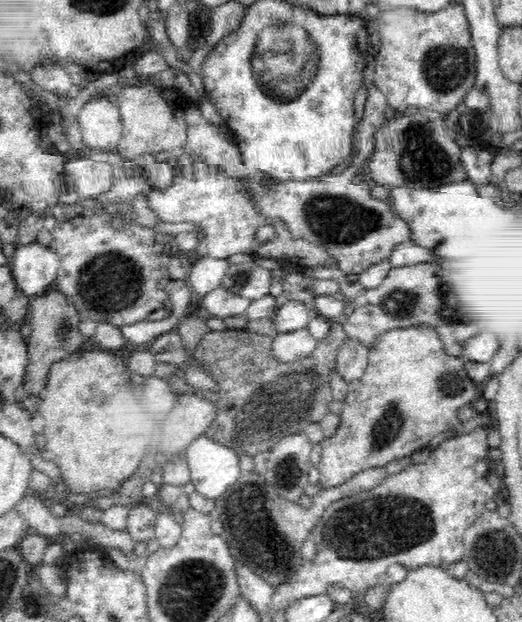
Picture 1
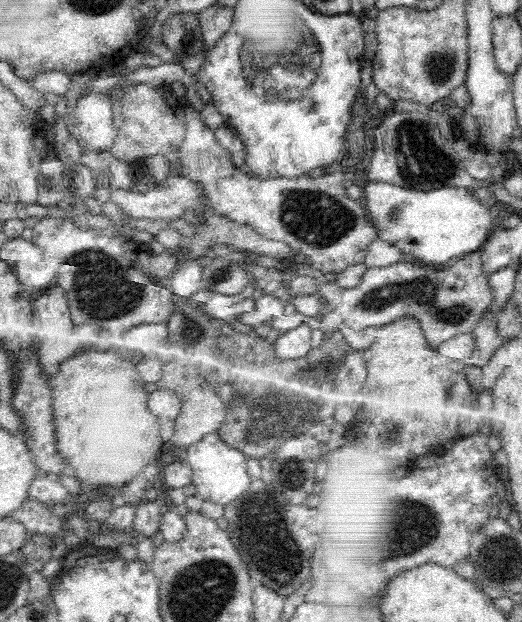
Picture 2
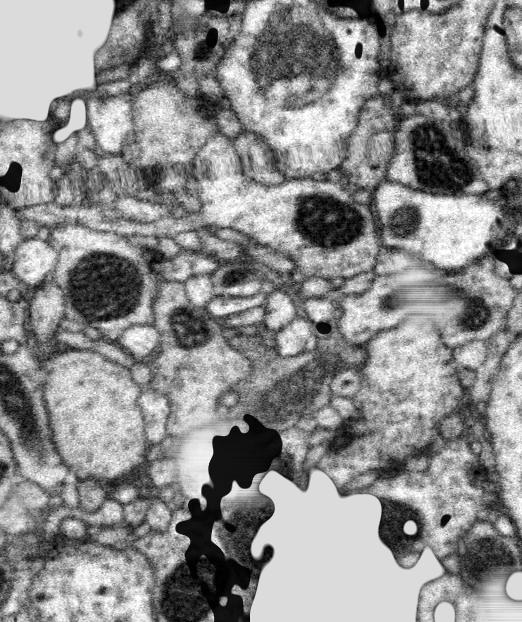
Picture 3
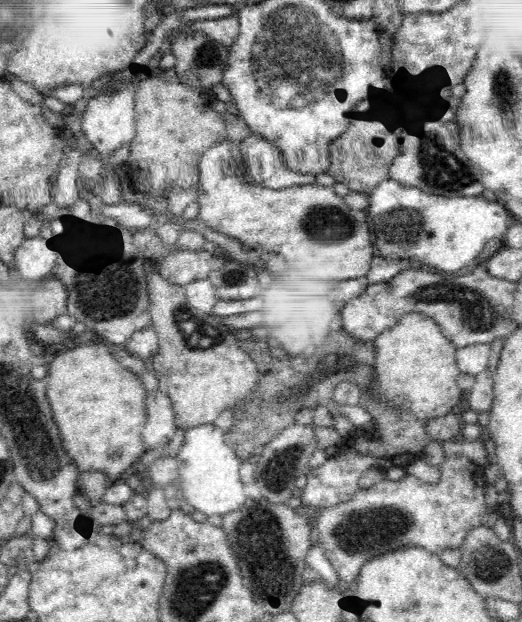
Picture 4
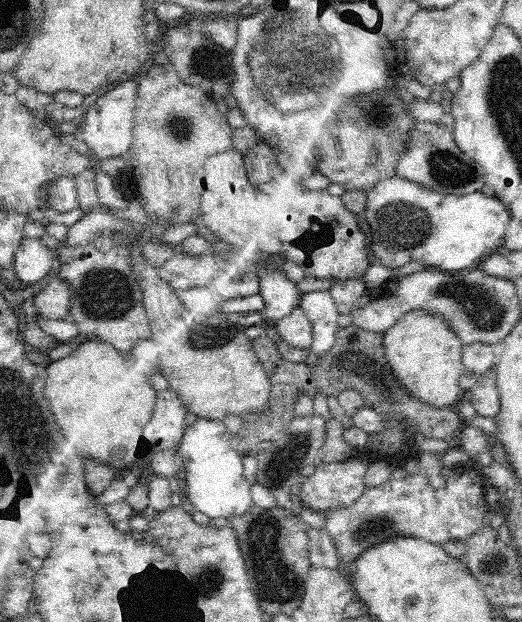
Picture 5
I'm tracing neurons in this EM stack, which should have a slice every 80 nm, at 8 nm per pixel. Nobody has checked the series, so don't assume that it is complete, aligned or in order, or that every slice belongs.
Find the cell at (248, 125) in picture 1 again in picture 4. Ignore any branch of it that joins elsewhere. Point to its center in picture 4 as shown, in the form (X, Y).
(297, 71)

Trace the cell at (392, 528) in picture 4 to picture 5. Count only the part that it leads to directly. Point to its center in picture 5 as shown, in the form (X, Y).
(409, 507)

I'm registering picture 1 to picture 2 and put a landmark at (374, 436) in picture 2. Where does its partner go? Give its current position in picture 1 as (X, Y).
(369, 434)

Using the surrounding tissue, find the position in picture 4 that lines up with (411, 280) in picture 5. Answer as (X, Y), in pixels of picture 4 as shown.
(408, 284)

